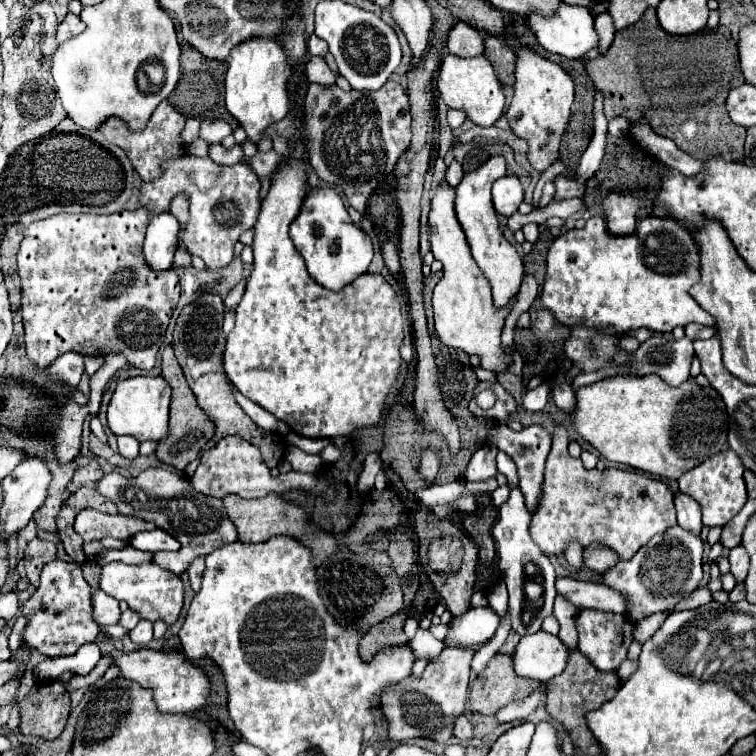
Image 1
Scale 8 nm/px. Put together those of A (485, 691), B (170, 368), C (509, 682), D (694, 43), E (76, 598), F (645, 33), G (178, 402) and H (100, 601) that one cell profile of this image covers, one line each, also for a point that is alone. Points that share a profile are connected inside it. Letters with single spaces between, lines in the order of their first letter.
A C
B G
D F
E
H

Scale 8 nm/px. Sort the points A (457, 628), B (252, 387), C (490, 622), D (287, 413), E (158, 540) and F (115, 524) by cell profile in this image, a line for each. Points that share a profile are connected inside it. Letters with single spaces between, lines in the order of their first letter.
A C
B D
E
F

